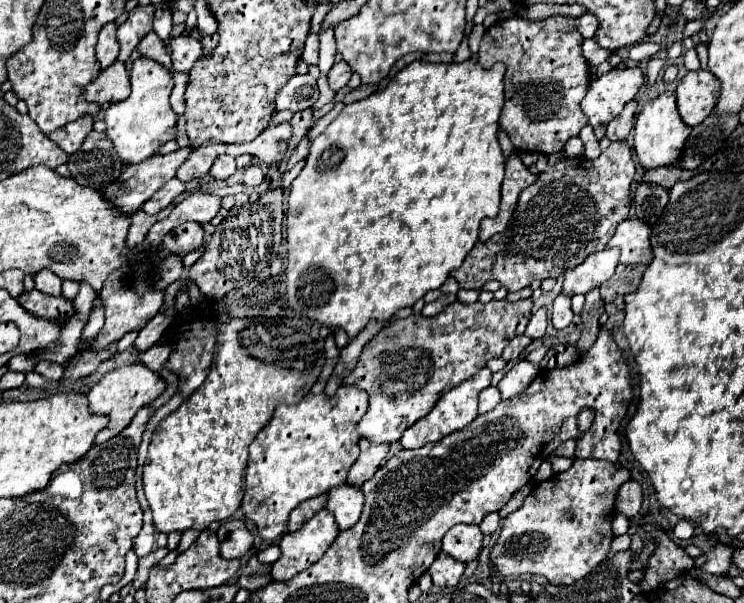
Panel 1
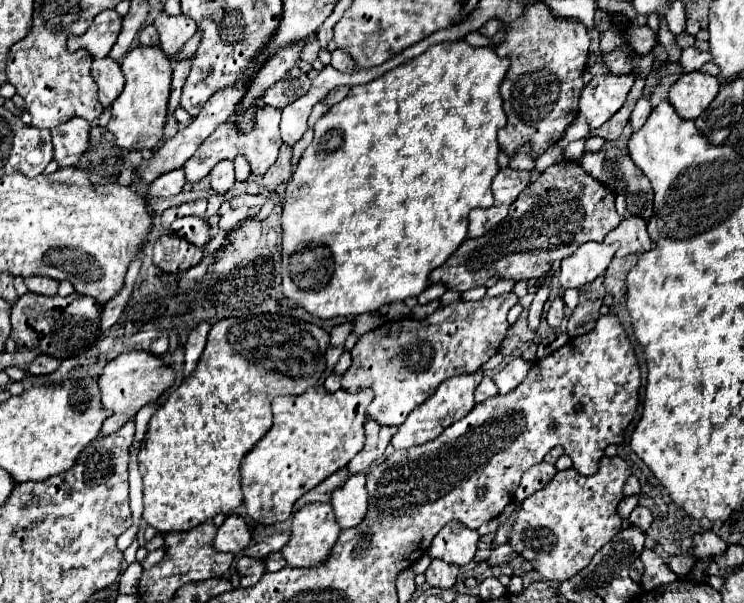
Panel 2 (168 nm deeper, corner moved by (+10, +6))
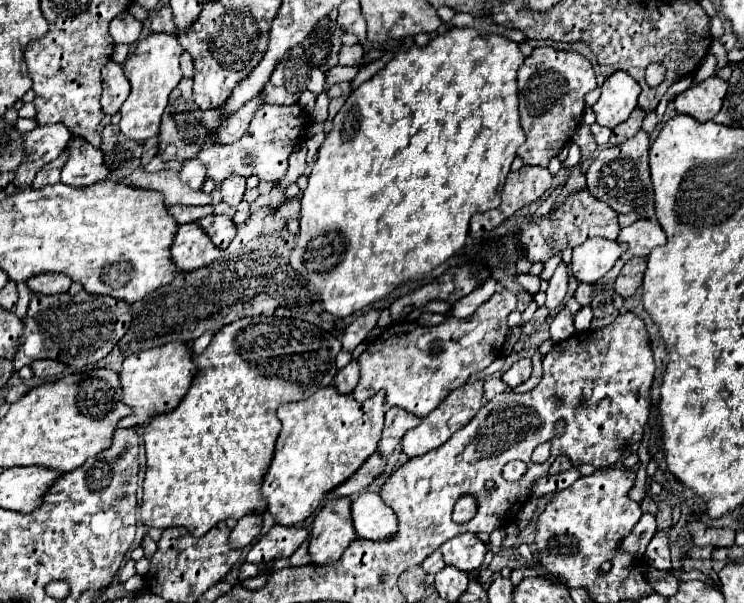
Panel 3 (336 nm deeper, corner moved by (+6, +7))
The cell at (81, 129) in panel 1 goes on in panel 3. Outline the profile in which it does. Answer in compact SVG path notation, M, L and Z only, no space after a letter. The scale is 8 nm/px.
M72 136L68 146L68 160L62 166L62 182L70 186L88 186L108 178L108 170L102 160L102 150L92 146L86 138Z

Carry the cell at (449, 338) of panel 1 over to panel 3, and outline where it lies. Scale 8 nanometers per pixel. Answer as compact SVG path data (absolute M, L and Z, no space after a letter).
M508 290L494 294L488 302L484 302L472 316L468 318L456 318L448 316L438 326L422 326L416 322L396 322L392 328L388 328L378 340L370 342L368 348L360 354L360 380L352 392L354 398L358 398L358 392L386 392L386 404L398 406L418 418L428 416L452 390L466 384L468 378L474 372L480 372L488 368L498 356L502 356L504 340L508 334L508 314L516 310L516 296Z

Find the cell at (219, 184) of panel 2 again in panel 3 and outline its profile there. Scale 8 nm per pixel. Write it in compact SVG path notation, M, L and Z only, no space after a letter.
M230 176L230 178L222 180L222 184L220 184L222 202L226 202L230 206L238 206L242 202L244 190L246 190L246 178L244 176Z

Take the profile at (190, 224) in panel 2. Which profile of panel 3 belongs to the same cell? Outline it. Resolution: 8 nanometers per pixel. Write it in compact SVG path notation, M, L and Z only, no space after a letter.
M210 214L210 216L204 216L202 220L196 220L196 222L198 222L198 226L210 236L210 240L212 240L220 250L224 250L224 248L232 242L232 238L236 236L232 218L228 218L228 216Z

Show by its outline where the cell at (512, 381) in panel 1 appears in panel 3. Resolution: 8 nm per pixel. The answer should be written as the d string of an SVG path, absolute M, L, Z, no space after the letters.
M522 358L522 360L518 360L516 364L512 364L512 366L502 374L502 380L504 380L510 388L516 388L516 386L520 386L522 382L526 382L526 380L530 378L530 372L532 372L530 358Z

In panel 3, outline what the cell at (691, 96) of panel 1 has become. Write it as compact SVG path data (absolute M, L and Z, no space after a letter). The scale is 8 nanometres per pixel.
M712 76L704 82L696 82L686 92L674 98L676 112L688 114L698 122L708 122L718 114L726 90L728 82L724 82L718 76Z

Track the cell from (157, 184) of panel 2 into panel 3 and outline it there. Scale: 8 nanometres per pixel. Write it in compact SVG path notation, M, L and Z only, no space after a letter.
M198 158L186 160L186 164L182 164L182 168L180 168L180 180L184 184L188 184L190 188L198 190L202 186L202 182L206 180L206 168L204 168L204 164Z

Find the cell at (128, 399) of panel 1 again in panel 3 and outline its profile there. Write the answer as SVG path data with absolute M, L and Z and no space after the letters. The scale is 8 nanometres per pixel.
M170 342L160 348L130 354L122 362L120 384L122 384L122 402L126 402L132 408L132 414L122 418L118 422L118 428L132 428L148 422L156 414L174 410L178 402L184 398L194 374L196 366L192 364L192 352L184 342Z

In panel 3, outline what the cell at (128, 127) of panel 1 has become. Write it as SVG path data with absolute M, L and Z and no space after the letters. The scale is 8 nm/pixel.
M150 34L148 38L140 40L134 54L128 56L124 62L124 72L132 84L130 96L124 100L120 114L120 132L128 136L134 142L146 142L150 138L158 136L158 124L162 118L162 112L168 104L170 92L178 86L182 80L182 70L178 64L178 58L182 54L182 46L178 44L178 38L172 34Z

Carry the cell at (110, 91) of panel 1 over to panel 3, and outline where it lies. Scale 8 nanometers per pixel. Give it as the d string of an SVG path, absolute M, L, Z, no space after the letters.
M112 60L102 68L102 110L106 114L116 114L122 106L122 102L128 98L130 92L130 82L122 70L120 64L114 64Z

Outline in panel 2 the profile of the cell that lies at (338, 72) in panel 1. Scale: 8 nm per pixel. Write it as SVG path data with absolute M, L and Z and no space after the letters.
M334 49L332 51L332 67L338 69L338 71L352 71L356 67L356 63L354 63L354 59L346 51Z

